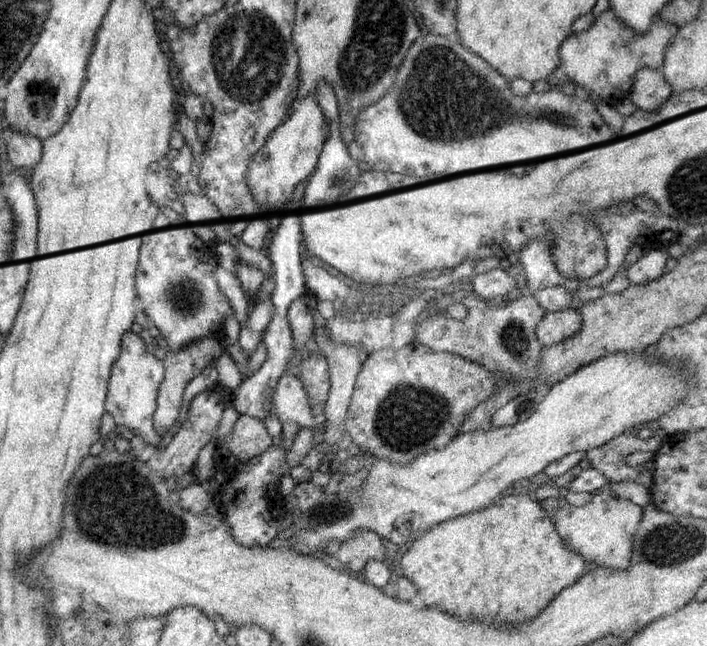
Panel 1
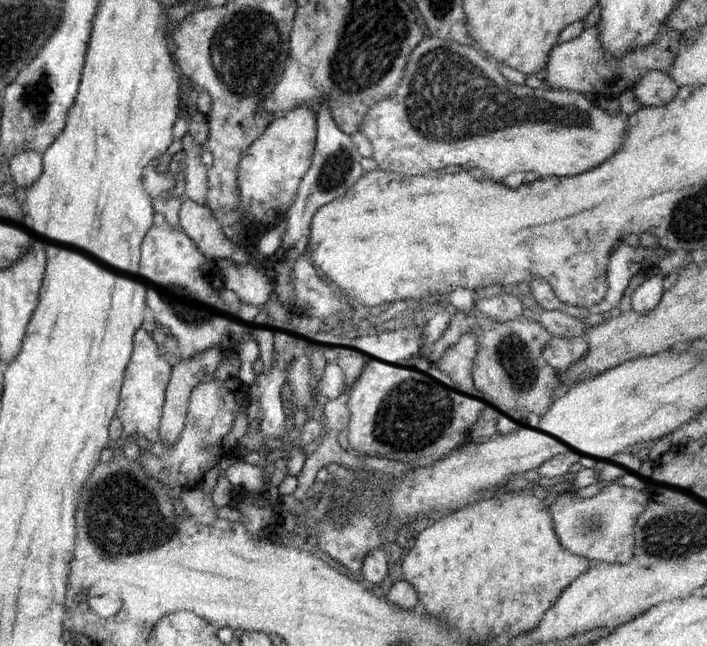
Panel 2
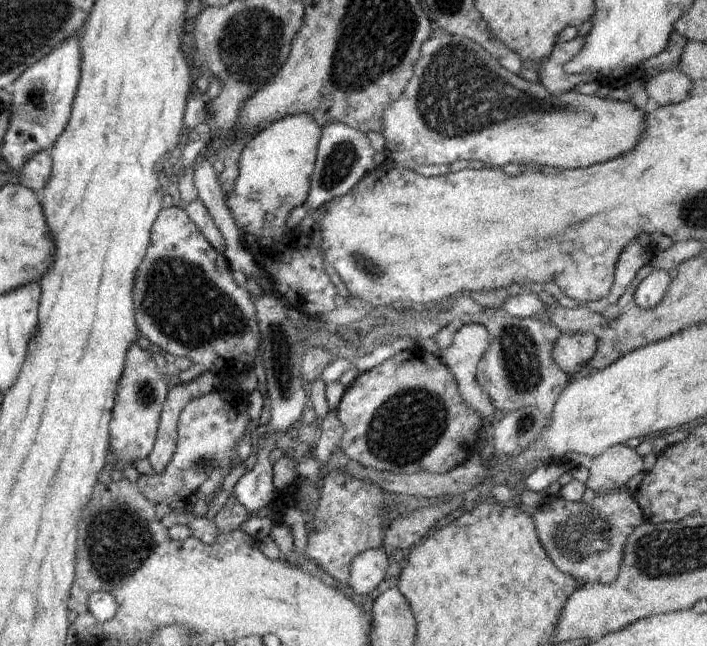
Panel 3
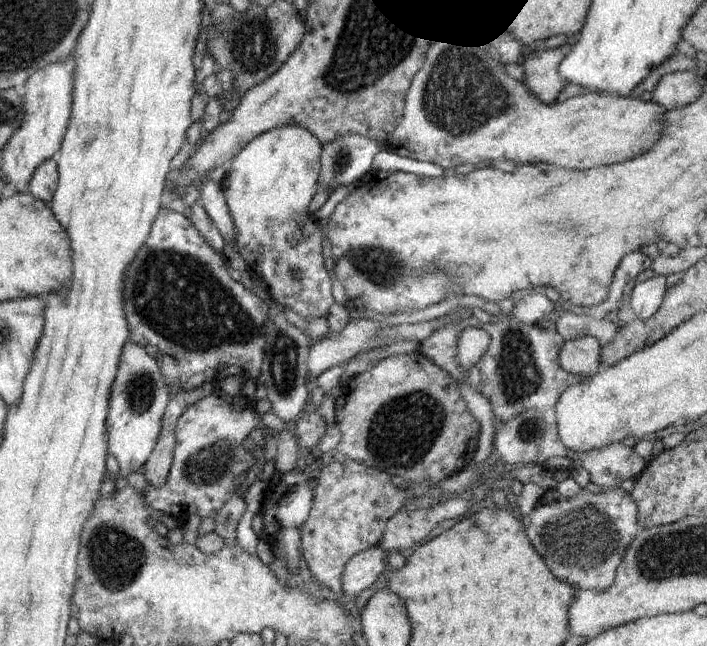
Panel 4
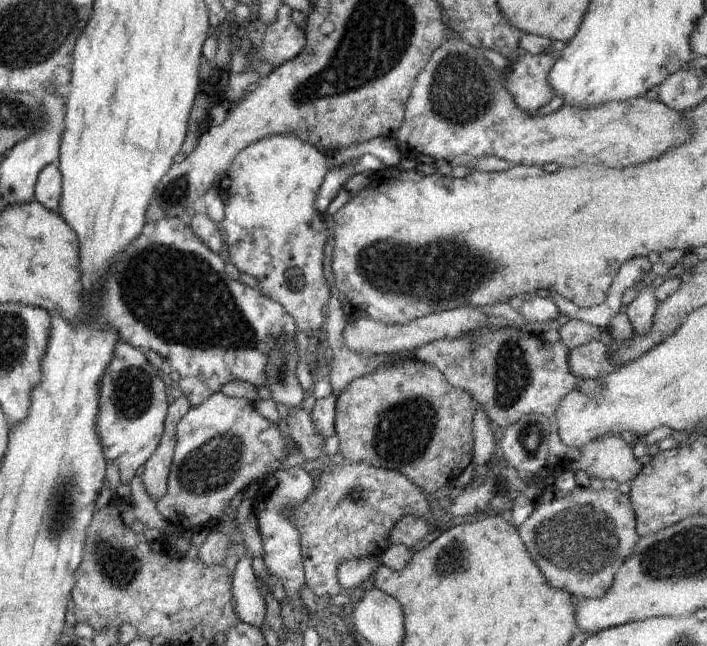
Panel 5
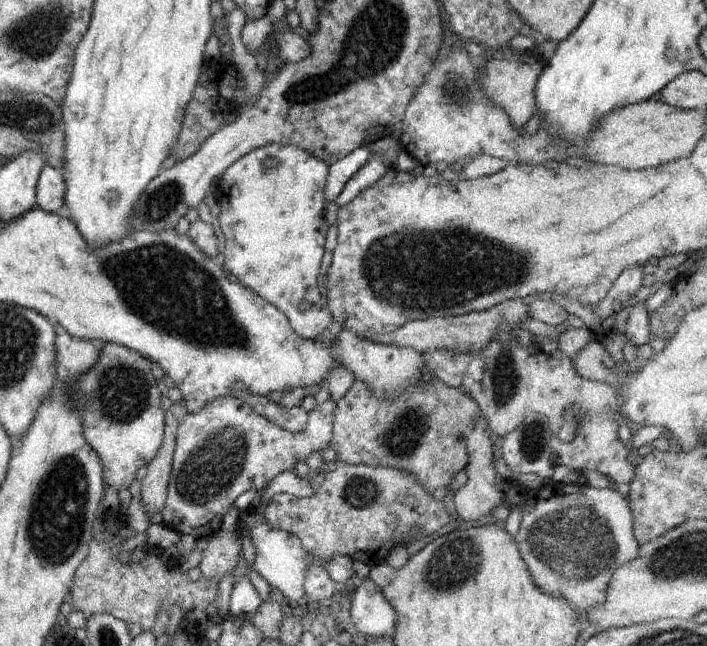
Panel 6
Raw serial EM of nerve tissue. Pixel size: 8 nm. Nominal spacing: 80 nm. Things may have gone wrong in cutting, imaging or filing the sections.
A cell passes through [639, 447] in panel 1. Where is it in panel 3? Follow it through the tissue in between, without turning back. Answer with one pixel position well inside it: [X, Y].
[613, 469]

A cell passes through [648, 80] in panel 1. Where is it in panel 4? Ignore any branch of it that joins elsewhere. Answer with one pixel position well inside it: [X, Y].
[676, 91]

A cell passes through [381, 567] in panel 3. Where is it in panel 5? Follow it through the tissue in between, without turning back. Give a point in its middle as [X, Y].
[352, 574]

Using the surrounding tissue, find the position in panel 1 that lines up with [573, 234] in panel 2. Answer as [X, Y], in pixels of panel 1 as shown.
[575, 213]

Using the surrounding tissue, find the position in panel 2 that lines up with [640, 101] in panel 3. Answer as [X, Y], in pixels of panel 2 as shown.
[638, 106]

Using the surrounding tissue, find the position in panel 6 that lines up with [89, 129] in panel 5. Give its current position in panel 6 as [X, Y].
[89, 129]

